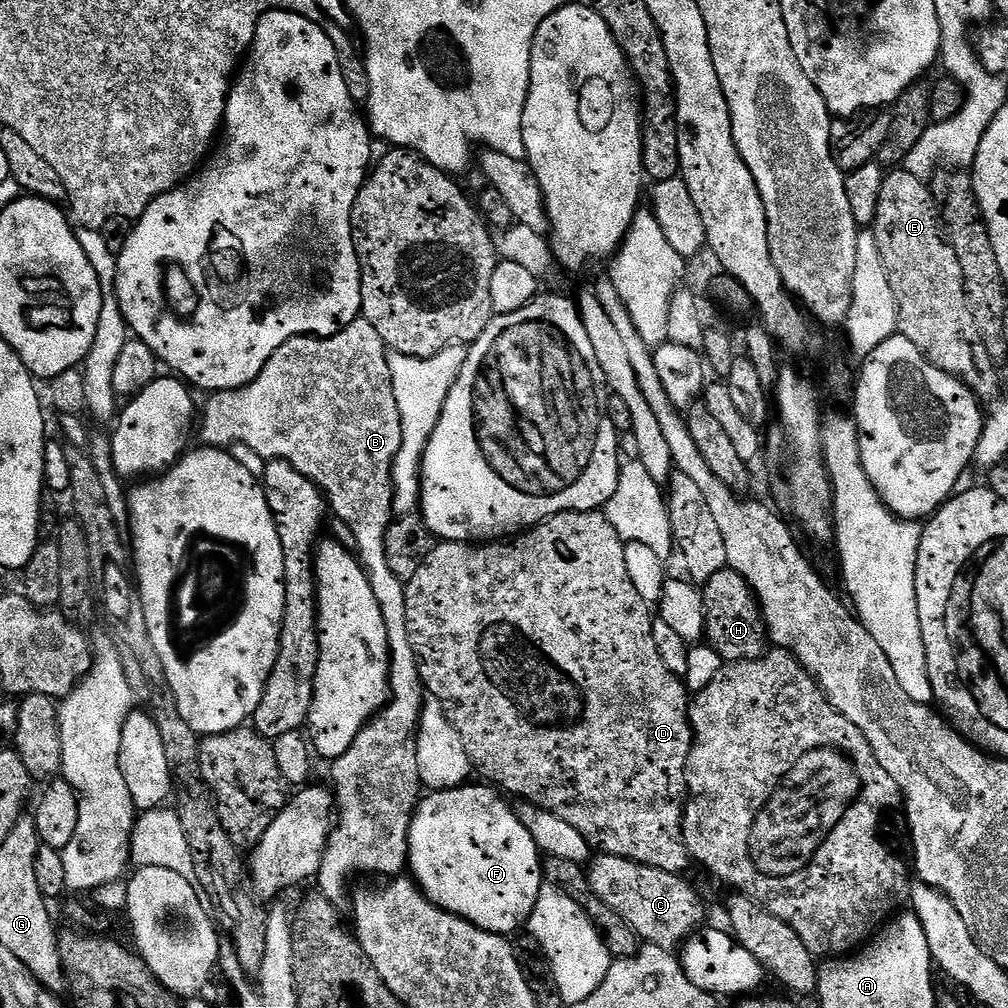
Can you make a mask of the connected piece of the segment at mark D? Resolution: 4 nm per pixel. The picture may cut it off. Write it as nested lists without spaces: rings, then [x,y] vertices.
[[[600,510],[595,512],[559,512],[558,515],[551,516],[549,520],[545,520],[543,524],[538,524],[534,528],[525,530],[507,542],[437,543],[433,547],[432,553],[426,558],[426,562],[422,562],[422,566],[418,566],[418,574],[414,574],[414,578],[410,578],[405,583],[406,634],[410,634],[410,647],[414,650],[414,658],[418,662],[418,674],[425,686],[427,695],[431,699],[437,700],[444,707],[448,721],[452,723],[454,730],[458,730],[458,734],[462,738],[462,746],[468,755],[469,765],[474,769],[475,775],[476,772],[480,775],[477,777],[481,781],[495,786],[501,793],[507,794],[509,797],[521,796],[519,798],[521,801],[536,804],[540,808],[550,810],[550,814],[558,814],[558,818],[570,822],[570,826],[574,826],[574,830],[578,830],[578,834],[582,834],[582,838],[586,838],[586,842],[597,853],[609,852],[615,856],[630,858],[639,864],[654,866],[658,870],[684,874],[687,873],[688,864],[690,865],[688,847],[684,844],[684,805],[688,799],[688,783],[686,782],[686,770],[684,767],[692,749],[692,723],[688,717],[690,693],[681,677],[675,676],[670,670],[666,670],[666,665],[662,662],[661,655],[658,654],[658,649],[654,644],[654,637],[651,633],[654,616],[653,613],[648,613],[651,612],[650,606],[644,601],[642,594],[638,594],[638,590],[634,590],[634,582],[630,582],[630,573],[626,570],[624,545],[625,541],[623,538],[619,536],[617,530],[608,521],[605,513]]]

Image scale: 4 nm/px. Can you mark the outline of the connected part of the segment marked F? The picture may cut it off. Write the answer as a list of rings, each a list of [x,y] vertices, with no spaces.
[[[465,782],[458,788],[432,790],[421,799],[418,807],[415,809],[412,818],[412,829],[408,835],[408,863],[410,865],[410,872],[428,900],[434,902],[442,910],[446,910],[455,916],[460,916],[463,920],[468,920],[474,926],[478,926],[487,932],[511,937],[513,935],[512,932],[517,931],[516,933],[519,933],[522,926],[527,925],[530,914],[534,910],[534,902],[538,902],[538,894],[542,887],[542,853],[534,842],[534,838],[530,838],[530,830],[526,830],[526,826],[522,826],[517,809],[515,807],[511,808],[507,804],[509,801],[495,787],[489,786],[484,782],[472,783]]]

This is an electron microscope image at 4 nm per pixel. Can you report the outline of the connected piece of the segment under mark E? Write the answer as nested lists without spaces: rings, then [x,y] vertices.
[[[892,170],[882,182],[882,198],[878,198],[878,214],[872,223],[871,232],[878,242],[878,254],[882,254],[882,266],[886,266],[886,278],[890,278],[890,290],[894,290],[894,302],[898,310],[896,326],[899,335],[904,336],[938,370],[961,380],[976,399],[992,402],[1000,396],[1000,376],[996,373],[997,361],[986,350],[978,326],[974,326],[974,314],[966,302],[966,290],[962,278],[962,266],[958,266],[958,254],[954,254],[947,236],[942,234],[940,209],[932,197],[932,189],[914,174],[903,170]]]

